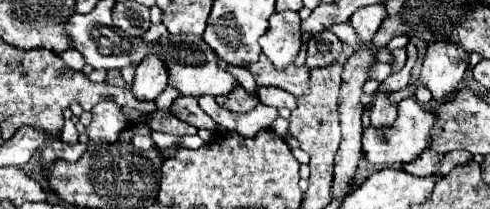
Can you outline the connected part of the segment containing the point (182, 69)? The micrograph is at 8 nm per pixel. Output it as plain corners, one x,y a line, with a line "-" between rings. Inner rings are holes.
169,35
169,37
159,37
155,41
157,45
157,55
161,55
161,61
167,67
169,73
169,81
167,85
175,87
181,95
185,97
203,97
203,95
211,95
211,97
219,97
219,95
229,95
239,81
227,73
225,69
221,69
217,65
215,53
213,49
209,49
209,45
197,37
197,35

